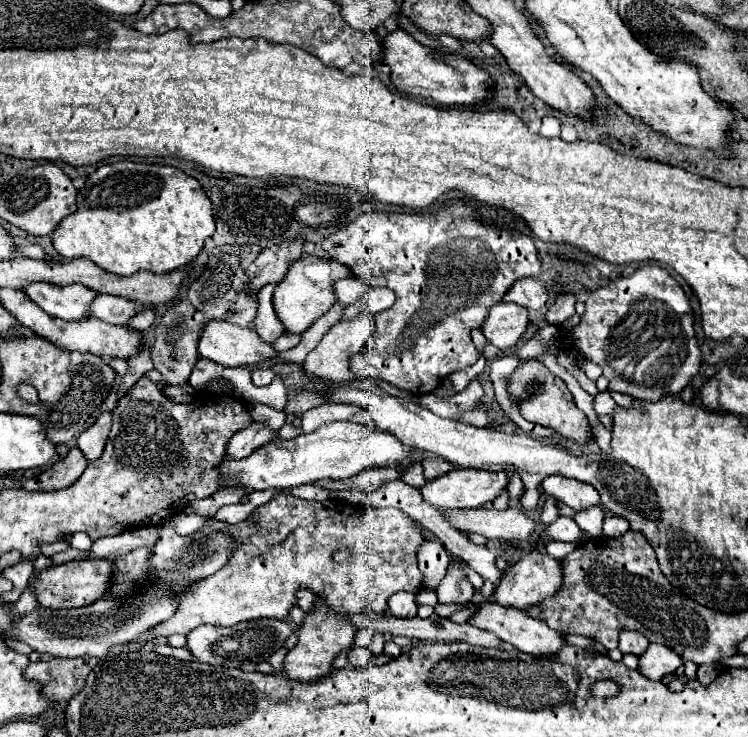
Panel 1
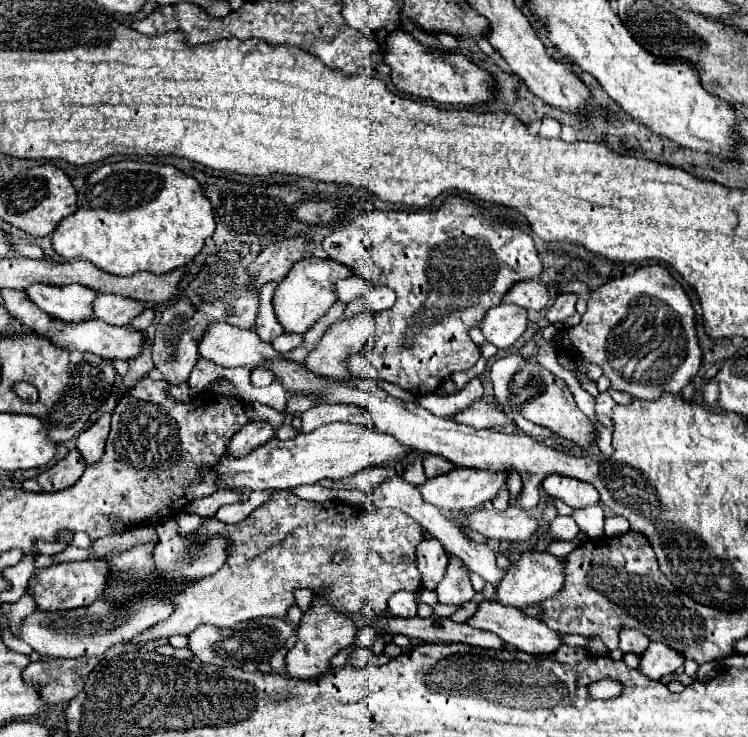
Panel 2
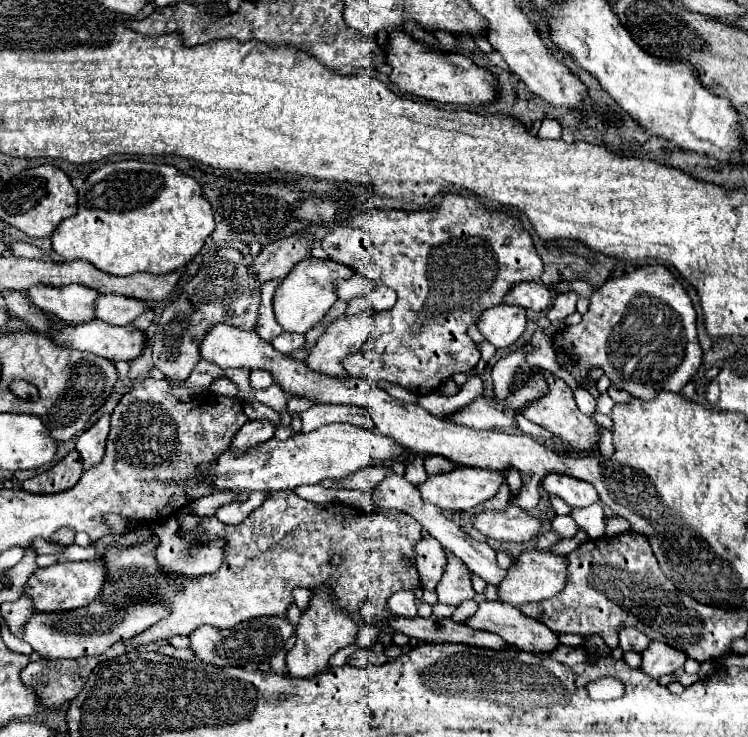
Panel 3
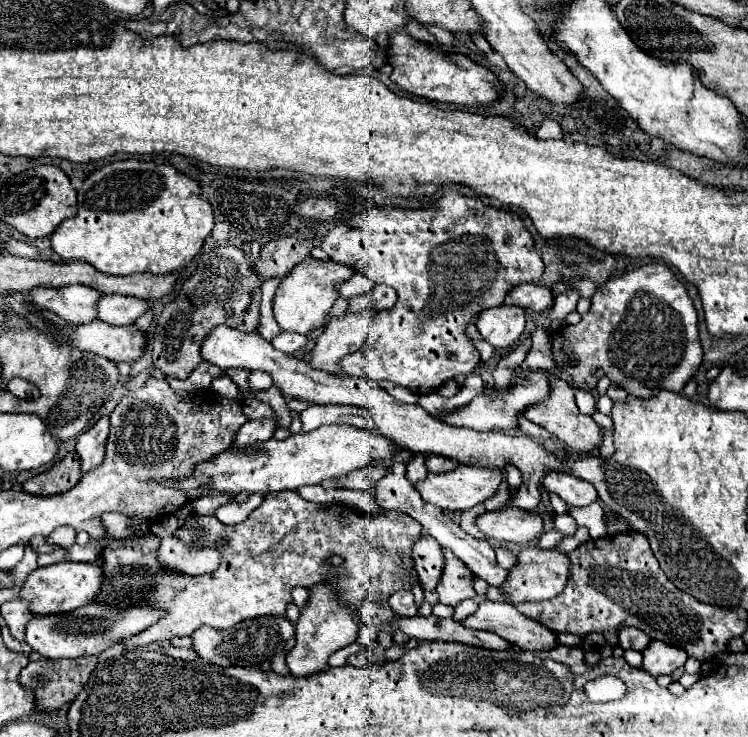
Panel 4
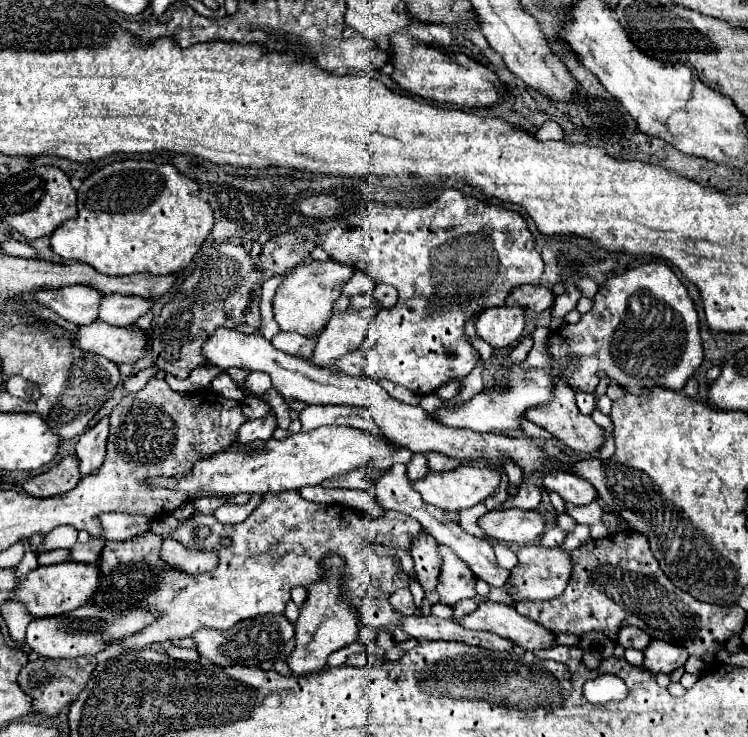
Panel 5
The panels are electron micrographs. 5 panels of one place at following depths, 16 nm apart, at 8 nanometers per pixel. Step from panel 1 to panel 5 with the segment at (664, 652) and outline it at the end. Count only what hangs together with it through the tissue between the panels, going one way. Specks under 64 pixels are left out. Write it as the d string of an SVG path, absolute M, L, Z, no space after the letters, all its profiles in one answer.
M652 640L644 650L644 654L646 654L644 666L652 674L658 674L658 672L670 674L672 670L684 666L684 662L690 656L686 648L680 648L680 644L668 644L666 640Z

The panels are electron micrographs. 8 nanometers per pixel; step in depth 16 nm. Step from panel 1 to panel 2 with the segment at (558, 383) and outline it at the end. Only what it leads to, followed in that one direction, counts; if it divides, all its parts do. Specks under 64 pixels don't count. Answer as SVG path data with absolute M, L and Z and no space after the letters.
M524 364L524 366L514 374L510 390L516 388L516 380L528 380L528 376L544 376L546 392L544 392L544 396L538 396L536 400L530 400L528 404L524 404L524 408L520 410L522 416L524 416L526 420L534 422L534 424L540 424L540 426L552 430L554 434L558 434L560 438L572 442L572 444L578 446L578 448L588 448L590 444L594 444L594 442L596 442L596 426L590 422L588 416L584 416L584 414L578 410L578 406L576 406L576 402L574 402L574 396L572 396L572 392L568 390L566 382L560 380L560 378L556 378L554 374L550 374L546 368L542 368L542 366L538 366L538 364Z

